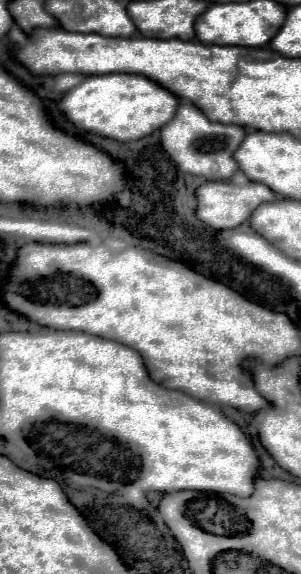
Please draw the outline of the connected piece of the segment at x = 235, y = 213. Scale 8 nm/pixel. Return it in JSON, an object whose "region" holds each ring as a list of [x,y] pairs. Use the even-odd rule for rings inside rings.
{"region":[[[206,181],[202,183],[196,193],[194,193],[194,203],[196,203],[196,217],[210,225],[212,229],[232,229],[244,223],[252,209],[256,205],[262,205],[264,201],[272,201],[274,193],[266,185],[256,185],[256,183],[246,183],[246,185],[234,185],[230,181]]]}

